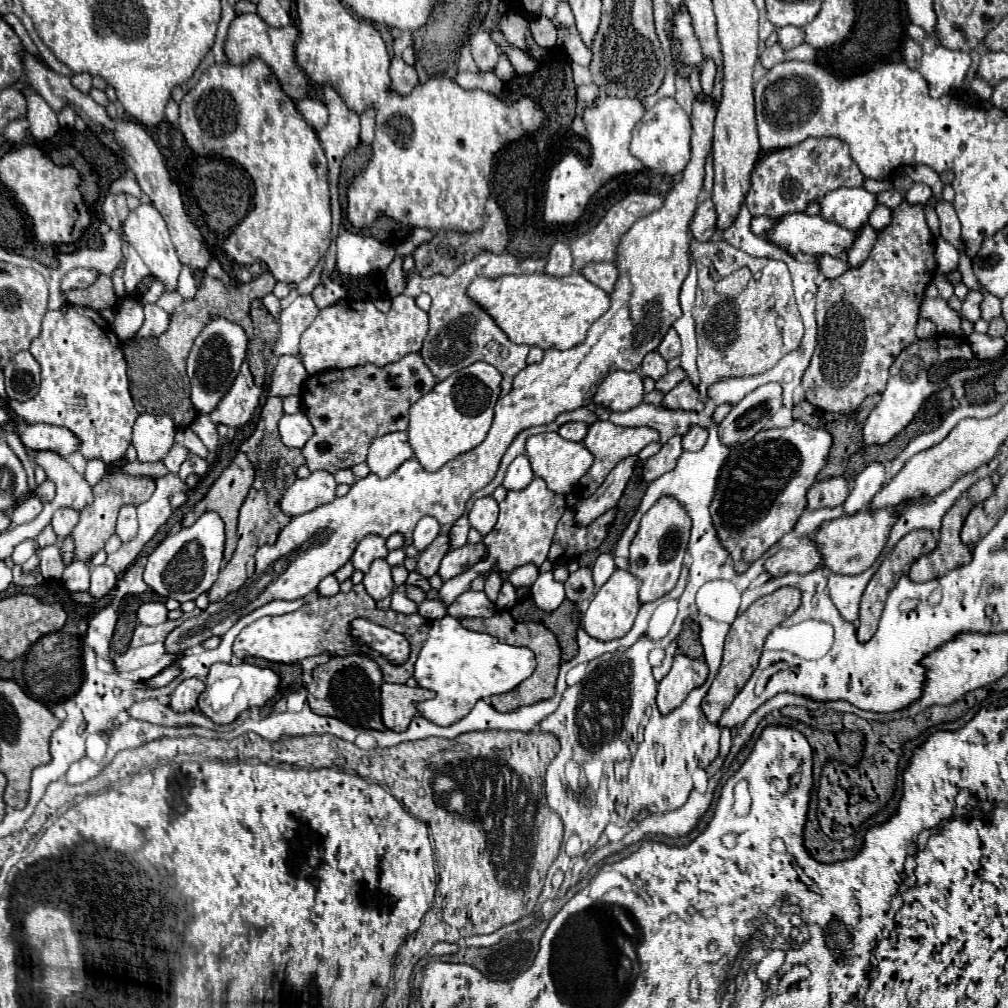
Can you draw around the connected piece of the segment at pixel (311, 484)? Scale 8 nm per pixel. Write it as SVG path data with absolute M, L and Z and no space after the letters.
M318 470L308 478L298 478L282 496L280 508L288 516L298 516L310 512L322 504L328 504L336 498L336 480L330 472Z

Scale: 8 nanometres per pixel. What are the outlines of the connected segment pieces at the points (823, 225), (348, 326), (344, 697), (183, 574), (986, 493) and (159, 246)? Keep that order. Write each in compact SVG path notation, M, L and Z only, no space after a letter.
M794 212L794 214L786 214L782 218L778 218L778 222L766 232L766 238L770 238L770 242L774 242L776 246L788 250L790 254L800 252L808 252L814 256L822 256L822 254L830 254L830 256L838 256L842 250L848 250L850 244L854 242L854 232L848 232L846 228L822 220L822 216L808 216L804 212Z
M400 294L392 300L388 314L380 312L372 302L340 300L322 308L316 320L300 338L300 356L308 374L322 374L328 370L344 370L362 364L386 366L398 362L410 352L420 352L428 332L428 314L420 310L414 298Z
M350 654L344 658L330 658L324 666L314 670L314 680L308 688L308 704L314 712L322 716L340 718L352 726L384 730L384 722L380 718L380 686L382 672L378 664L366 656Z
M216 512L202 514L192 526L180 528L160 542L160 546L148 556L144 568L144 582L158 594L176 598L180 602L196 600L202 592L208 592L218 578L224 558L224 522Z
M982 478L982 480L978 480L974 486L970 486L970 488L962 494L962 498L950 508L950 512L948 512L948 514L944 516L944 520L942 520L942 530L940 530L938 546L936 546L930 554L920 556L920 558L912 564L910 574L908 574L912 582L928 582L928 580L940 578L940 576L944 576L946 572L950 572L950 570L954 570L954 568L958 568L958 566L964 566L964 564L968 564L968 562L972 560L970 548L960 540L960 528L962 528L964 518L968 516L968 512L970 512L976 504L984 502L986 498L990 498L992 494L994 494L994 484L992 484L990 478Z
M140 202L138 208L128 212L126 222L122 224L122 240L126 244L130 244L142 256L144 264L152 270L152 274L166 284L166 290L176 290L176 282L178 282L178 274L180 274L182 264L180 264L178 254L170 242L166 222L164 222L162 214L154 208L152 202L148 202L148 204Z

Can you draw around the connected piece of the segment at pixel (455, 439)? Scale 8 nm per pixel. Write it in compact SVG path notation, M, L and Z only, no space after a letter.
M476 362L438 382L428 394L410 406L408 444L424 470L440 470L446 462L476 448L486 438L500 396L500 380L502 376L494 366Z

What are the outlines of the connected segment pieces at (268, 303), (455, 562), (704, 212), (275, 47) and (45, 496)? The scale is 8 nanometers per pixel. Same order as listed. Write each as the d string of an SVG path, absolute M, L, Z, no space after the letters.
M270 292L270 294L266 294L266 296L262 298L262 302L264 302L264 306L268 308L268 312L270 312L274 318L280 316L280 298L276 298L276 296Z
M482 542L478 544L464 544L462 548L456 548L456 550L450 550L442 562L440 562L440 578L446 582L458 574L462 574L466 568L474 566L476 562L484 560L486 558L486 546Z
M704 200L702 204L698 204L696 214L690 222L690 232L700 242L708 242L714 236L714 232L716 232L716 208L714 208L712 200Z
M242 14L242 16L236 16L234 22L230 24L224 50L226 50L228 60L236 66L246 64L250 58L260 58L272 70L272 74L278 78L282 90L292 100L300 100L306 96L308 78L296 64L296 56L294 56L296 40L298 40L298 28L292 24L286 28L274 28L274 26L268 26L258 14Z
M44 480L42 484L36 486L36 490L32 490L32 494L38 496L42 502L50 502L54 498L54 494L56 494L56 488L54 488L54 484L50 480Z

